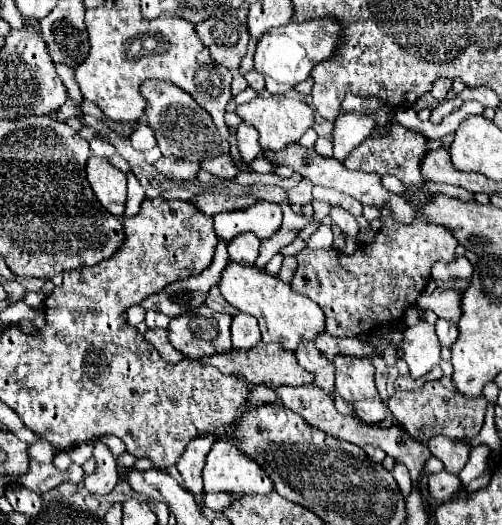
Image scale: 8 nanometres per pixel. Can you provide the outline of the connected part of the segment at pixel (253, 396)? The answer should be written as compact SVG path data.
M258 385L254 387L253 391L250 393L250 397L246 403L246 409L253 409L258 405L268 402L273 403L276 401L276 399L277 396L271 388L263 385Z

